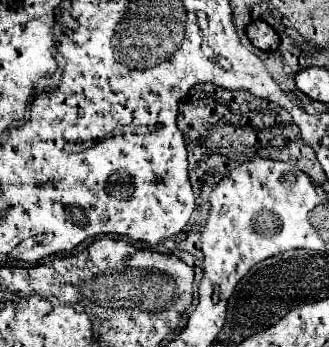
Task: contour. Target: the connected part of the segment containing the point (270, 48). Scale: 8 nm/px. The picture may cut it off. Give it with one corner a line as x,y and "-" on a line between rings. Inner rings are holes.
261,20
251,22
247,26
247,36
253,42
253,46
257,46
257,48
261,48
265,52
275,52
279,48
279,44
281,44
279,34
269,24
265,24

